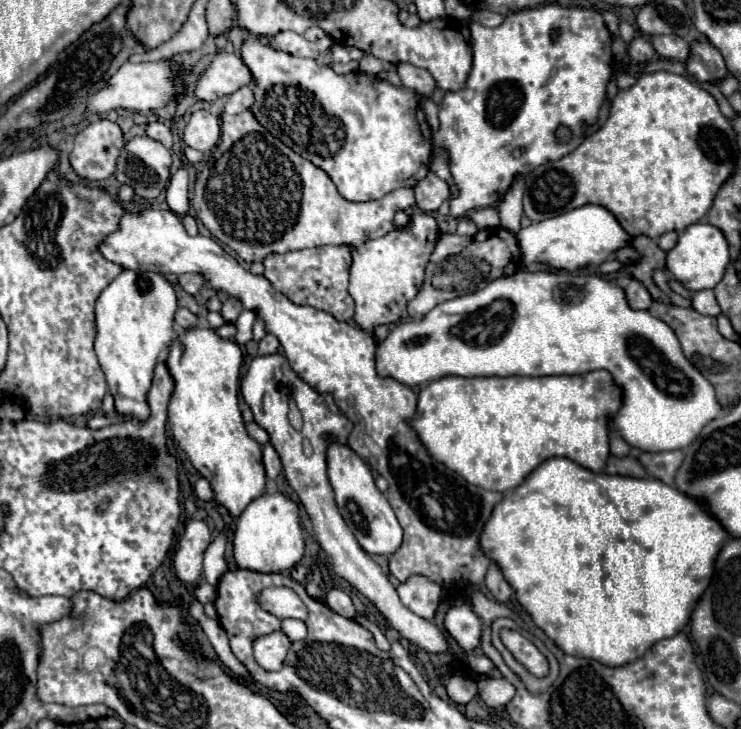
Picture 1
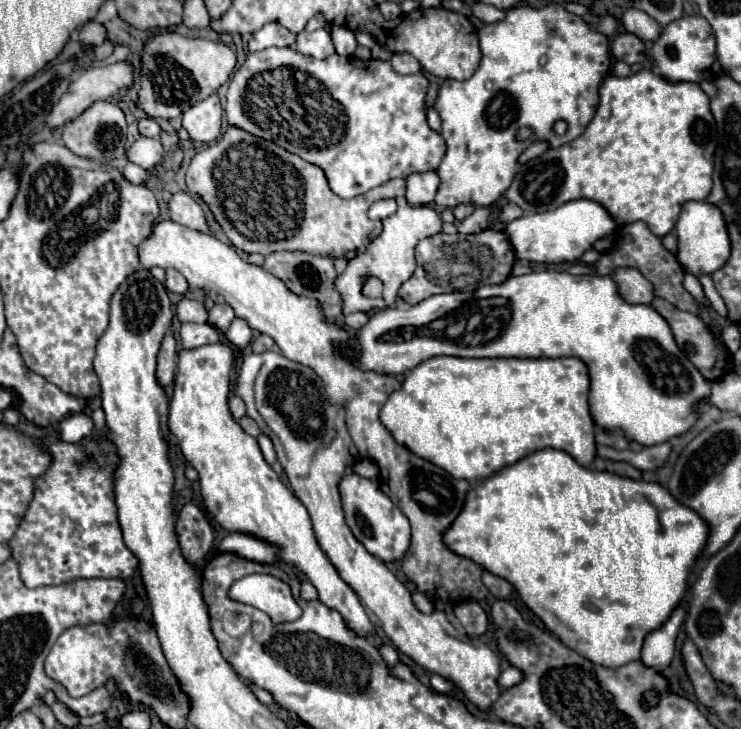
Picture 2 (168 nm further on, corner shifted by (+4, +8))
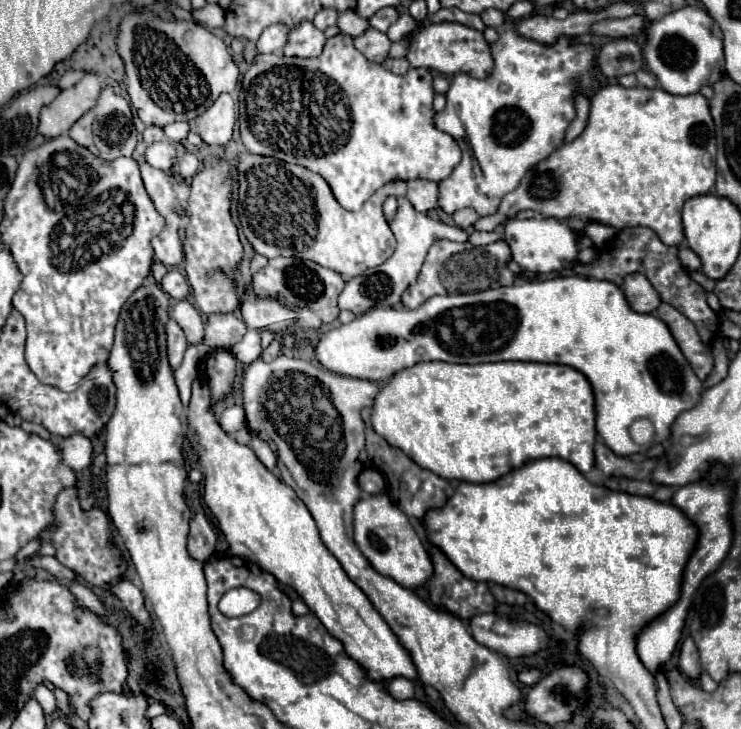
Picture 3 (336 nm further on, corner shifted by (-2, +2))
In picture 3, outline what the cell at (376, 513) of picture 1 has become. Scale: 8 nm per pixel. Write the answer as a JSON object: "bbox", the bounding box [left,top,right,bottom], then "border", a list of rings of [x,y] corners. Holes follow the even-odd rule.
{"bbox":[354,494,434,588],"border":[[[384,494],[360,500],[354,506],[354,542],[376,572],[392,578],[404,588],[420,588],[434,574],[432,560],[422,538],[414,530],[408,516]]]}

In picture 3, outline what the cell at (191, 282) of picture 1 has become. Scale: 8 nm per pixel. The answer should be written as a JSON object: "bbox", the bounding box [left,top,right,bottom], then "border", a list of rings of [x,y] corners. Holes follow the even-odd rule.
{"bbox":[160,268,190,300],"border":[[[176,268],[166,272],[166,276],[162,278],[160,286],[174,300],[184,300],[188,296],[188,292],[190,292],[190,286],[188,286],[184,274],[180,270],[176,270]]]}

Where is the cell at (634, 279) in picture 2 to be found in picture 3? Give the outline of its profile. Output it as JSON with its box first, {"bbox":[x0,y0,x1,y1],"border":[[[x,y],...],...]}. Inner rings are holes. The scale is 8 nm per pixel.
{"bbox":[622,274,660,314],"border":[[[628,274],[624,278],[622,286],[632,310],[642,314],[652,314],[660,306],[658,292],[650,286],[648,278],[644,274]]]}

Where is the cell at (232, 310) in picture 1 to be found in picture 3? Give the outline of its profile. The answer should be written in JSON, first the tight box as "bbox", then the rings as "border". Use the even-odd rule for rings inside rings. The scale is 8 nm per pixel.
{"bbox":[204,314,246,350],"border":[[[208,314],[204,344],[214,350],[230,350],[246,334],[246,324],[236,314]]]}

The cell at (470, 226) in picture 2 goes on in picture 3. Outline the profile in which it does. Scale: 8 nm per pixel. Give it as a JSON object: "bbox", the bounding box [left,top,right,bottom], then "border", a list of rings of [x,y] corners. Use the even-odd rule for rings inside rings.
{"bbox":[474,84,716,246],"border":[[[620,84],[604,86],[592,96],[590,116],[584,132],[572,142],[562,144],[554,154],[550,154],[550,158],[532,166],[520,180],[520,186],[502,198],[498,212],[478,218],[474,228],[492,232],[498,224],[516,216],[520,210],[534,210],[546,218],[578,218],[586,224],[600,222],[616,230],[624,230],[626,226],[646,226],[652,228],[668,246],[678,246],[684,240],[680,220],[682,202],[694,194],[708,194],[714,188],[714,134],[716,130],[710,118],[708,102],[700,94],[674,96],[662,88],[624,88]]]}

